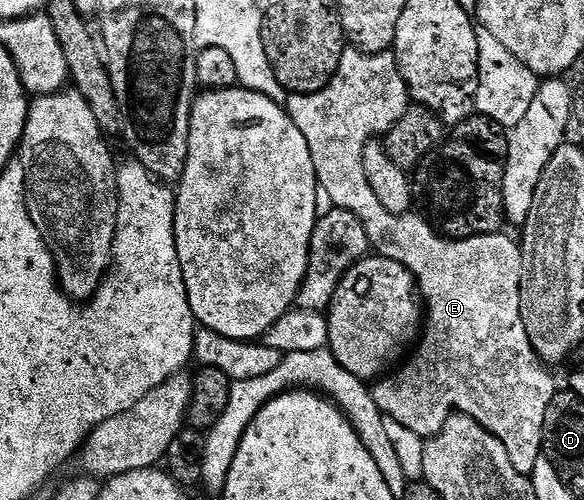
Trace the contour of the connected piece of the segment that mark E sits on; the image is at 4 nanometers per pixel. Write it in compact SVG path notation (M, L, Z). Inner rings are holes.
M353 46L347 47L346 53L340 58L340 66L336 70L336 74L330 79L326 88L320 89L319 92L291 95L285 101L284 107L290 113L290 117L296 122L296 126L300 126L300 134L304 134L304 138L308 142L308 150L312 154L312 162L316 166L318 187L324 193L325 199L327 196L331 200L329 203L333 207L340 210L348 210L356 218L360 218L360 222L370 239L371 247L377 255L384 258L392 258L392 262L400 262L400 266L404 266L413 276L418 278L418 289L422 292L425 308L424 327L409 359L397 370L381 377L373 385L372 391L376 398L376 406L380 406L382 415L386 418L396 418L396 422L400 422L400 426L405 426L407 430L412 430L412 434L423 438L440 434L440 430L444 430L444 422L448 422L448 418L455 414L476 418L476 422L480 422L480 426L484 426L484 430L496 434L496 438L500 438L500 442L504 442L504 450L508 450L508 458L512 458L512 466L516 466L516 470L520 470L522 476L533 477L536 470L536 462L542 456L544 414L548 414L548 402L552 402L556 385L554 385L553 378L550 377L551 369L543 364L542 359L538 357L532 342L528 338L528 330L524 330L524 318L520 314L522 250L519 241L517 239L509 240L506 234L466 236L463 240L451 240L449 236L442 235L425 215L419 214L419 216L414 216L415 214L407 214L405 216L397 216L388 210L384 210L384 206L380 206L380 198L376 198L376 194L372 191L372 186L368 186L368 178L364 178L364 146L370 143L375 134L385 134L391 128L396 127L400 122L400 118L404 118L404 114L409 112L412 107L410 91L400 74L400 70L396 66L393 51L381 52L380 54L372 54L370 56L367 52L360 52Z

